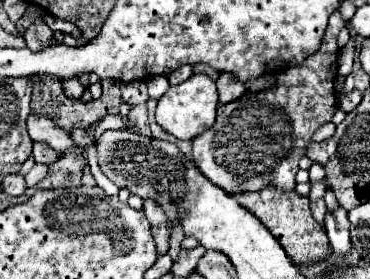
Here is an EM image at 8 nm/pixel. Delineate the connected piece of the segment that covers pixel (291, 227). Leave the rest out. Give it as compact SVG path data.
M263 188L261 192L249 192L235 196L249 212L253 212L265 226L267 230L277 236L279 244L283 250L291 256L293 262L309 262L309 260L319 260L329 254L329 240L323 224L317 224L315 218L311 216L309 210L309 198L299 196L295 190L293 192L277 192L275 188Z

